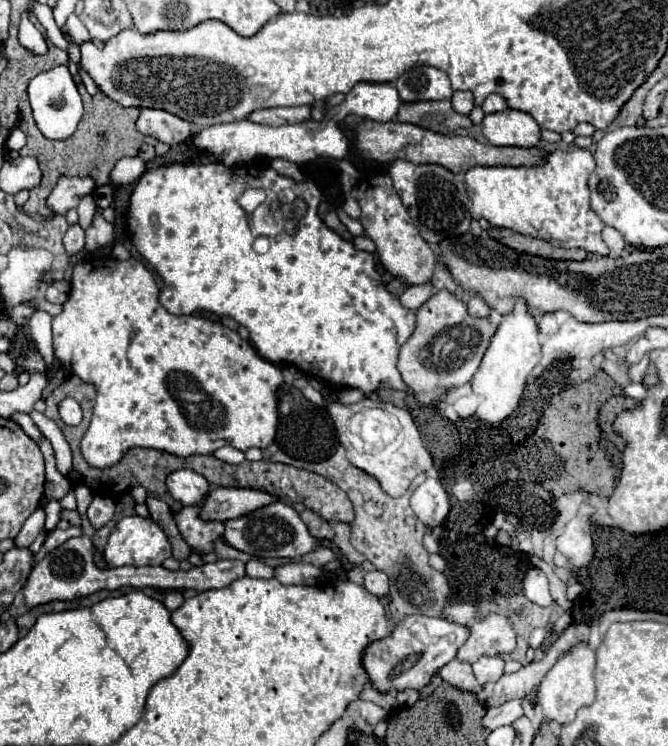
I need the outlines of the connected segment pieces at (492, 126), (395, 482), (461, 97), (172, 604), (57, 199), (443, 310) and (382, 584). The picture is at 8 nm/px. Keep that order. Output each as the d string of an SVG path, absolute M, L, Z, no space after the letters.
M504 109L500 113L484 115L482 131L490 145L536 147L540 141L538 123L528 113L516 109Z
M306 375L294 379L294 387L298 387L312 403L324 405L328 409L334 419L338 439L346 449L348 461L370 477L374 477L380 483L382 491L390 497L402 497L408 491L412 479L432 467L431 454L424 447L420 433L406 409L398 409L390 403L374 399L362 399L354 405L340 405L338 401L326 405L324 397L310 385Z
M456 91L452 95L452 107L454 107L454 111L468 115L474 109L474 95L470 91Z
M168 591L162 603L164 603L164 607L166 607L168 611L176 611L176 609L182 605L182 601L184 601L184 597L182 597L180 591Z
M62 177L48 197L48 207L58 215L66 215L66 211L78 207L80 199L94 189L96 181L92 177Z
M442 289L436 291L416 313L416 331L402 345L398 369L404 383L416 393L438 393L450 387L468 383L480 367L480 361L488 349L492 335L496 333L496 321L488 317L472 317L464 301L454 293Z
M370 571L364 577L364 587L372 595L388 595L388 575L382 571Z

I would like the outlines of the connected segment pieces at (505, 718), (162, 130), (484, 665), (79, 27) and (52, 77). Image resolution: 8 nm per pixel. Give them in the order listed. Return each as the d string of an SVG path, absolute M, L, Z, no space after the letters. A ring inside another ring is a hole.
M510 699L502 707L490 707L488 713L484 715L482 723L488 729L496 729L496 727L502 727L502 725L512 725L522 715L524 715L522 701L520 699Z
M142 109L136 127L142 135L150 135L168 145L178 145L192 135L192 125L188 121L160 109Z
M482 657L476 663L472 663L474 675L478 679L478 683L486 685L486 683L494 683L502 677L502 669L504 669L504 659L502 657Z
M70 15L70 17L68 17L68 21L66 21L66 25L64 25L64 29L62 29L62 31L68 31L68 33L72 35L74 43L82 43L82 41L90 39L90 35L88 35L86 27L82 25L82 21L80 21L76 15Z
M58 65L54 69L46 71L46 73L36 75L28 85L28 97L30 97L34 121L36 121L40 133L44 137L48 137L48 139L68 139L76 131L76 125L82 119L82 99L80 99L80 93L78 93L66 65ZM56 101L62 101L60 109L54 107Z

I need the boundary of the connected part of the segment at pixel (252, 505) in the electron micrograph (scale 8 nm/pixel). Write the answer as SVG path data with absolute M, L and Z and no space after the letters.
M212 487L204 507L202 519L206 521L228 521L244 517L260 507L276 503L278 497L260 491L260 489L242 489L242 487Z

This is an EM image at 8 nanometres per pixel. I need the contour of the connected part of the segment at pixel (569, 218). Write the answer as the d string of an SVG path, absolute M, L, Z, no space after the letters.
M588 149L554 151L542 167L472 167L466 187L472 201L470 215L486 219L492 227L504 227L522 235L546 239L556 247L580 247L592 255L608 255L602 241L604 223L590 205L588 177L596 163Z

